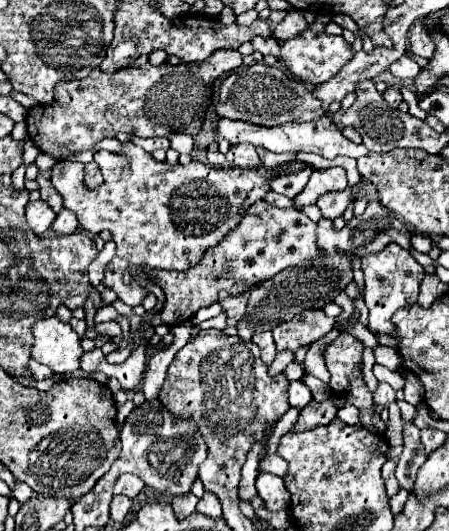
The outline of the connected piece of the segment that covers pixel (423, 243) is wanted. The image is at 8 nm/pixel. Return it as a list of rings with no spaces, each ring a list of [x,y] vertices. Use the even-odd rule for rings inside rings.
[[[412,233],[412,247],[416,249],[416,251],[420,251],[420,253],[428,253],[430,251],[430,247],[432,247],[432,243],[430,243],[430,239],[428,237],[424,237],[424,235],[420,235],[420,233]]]

